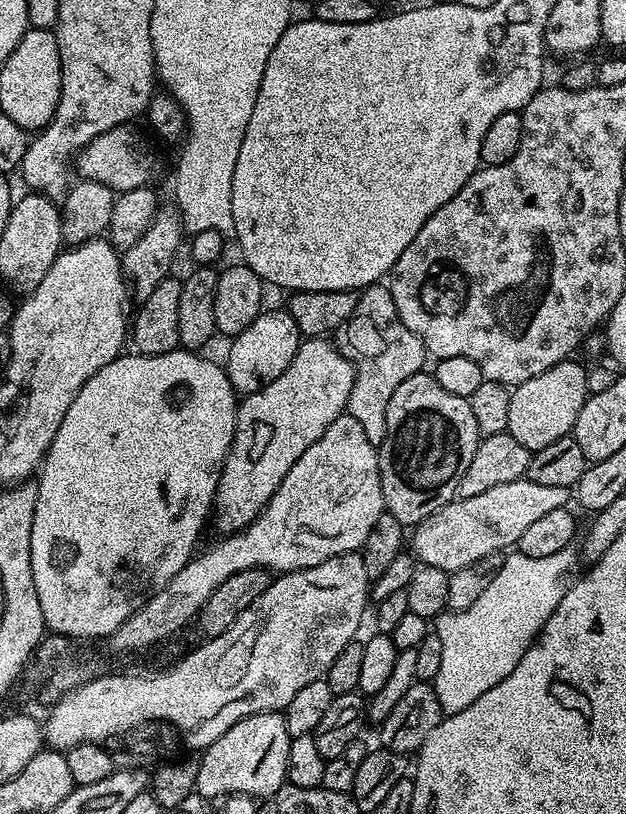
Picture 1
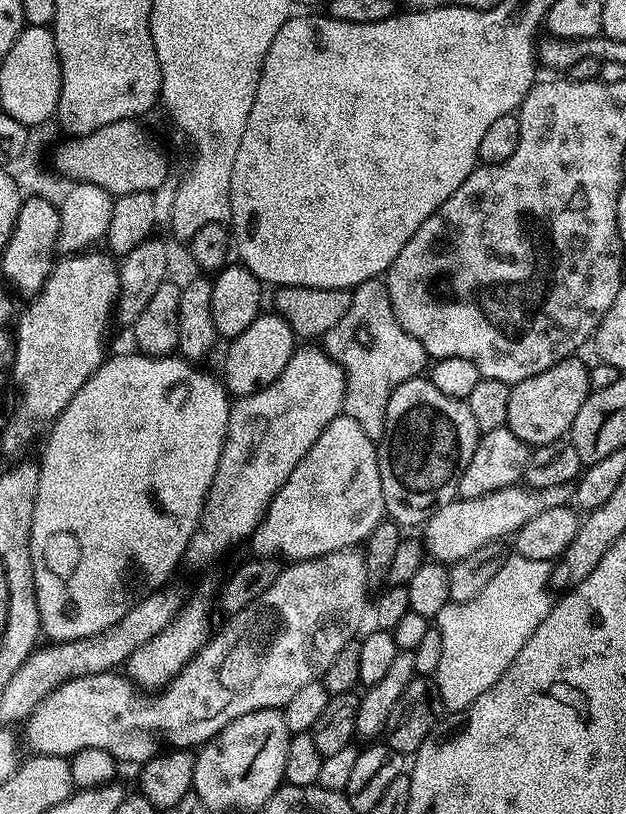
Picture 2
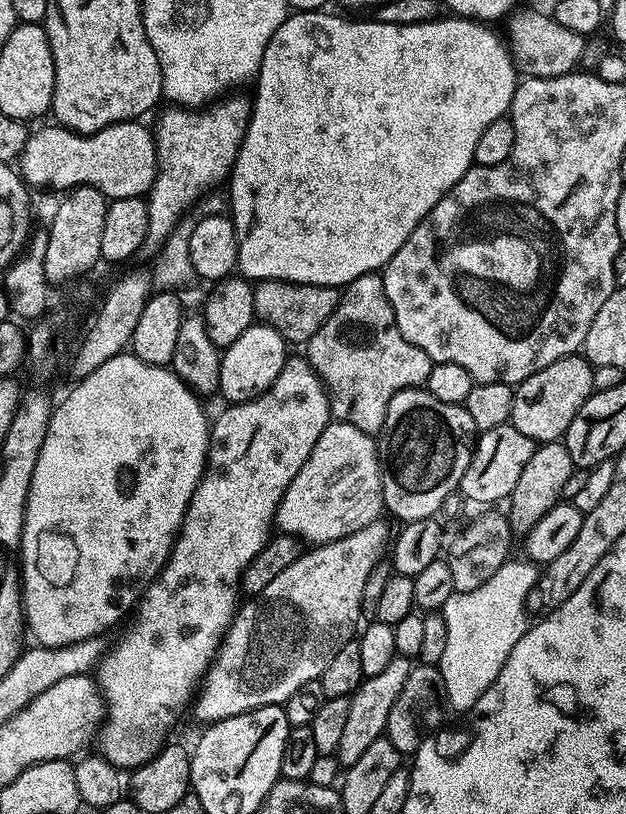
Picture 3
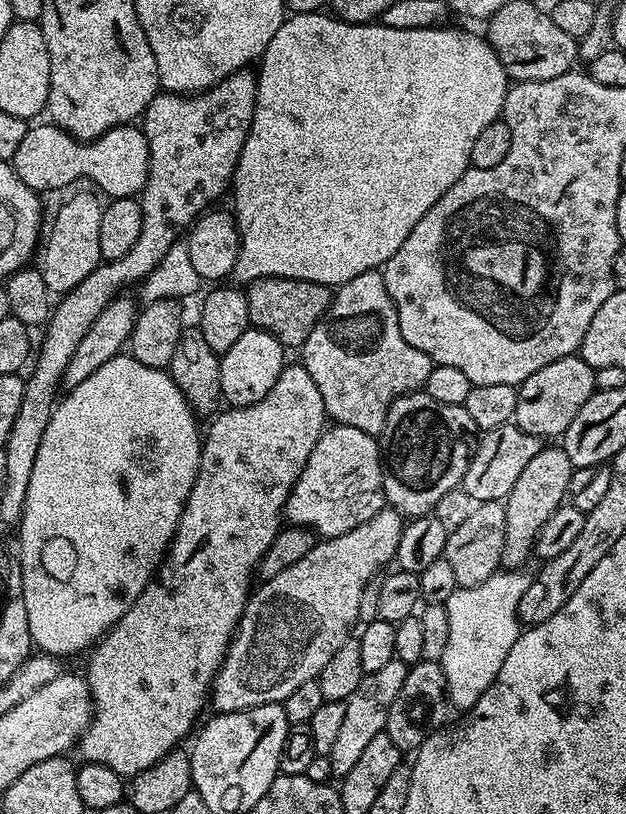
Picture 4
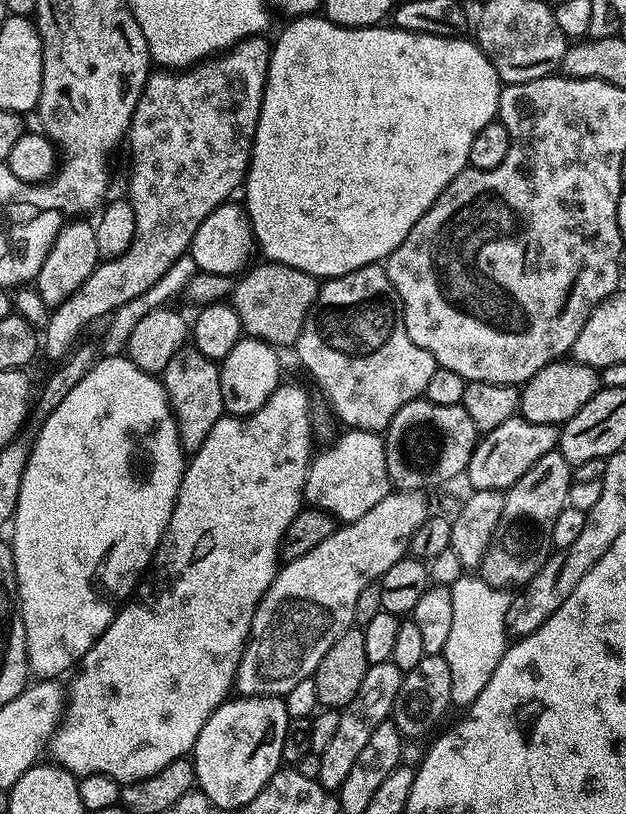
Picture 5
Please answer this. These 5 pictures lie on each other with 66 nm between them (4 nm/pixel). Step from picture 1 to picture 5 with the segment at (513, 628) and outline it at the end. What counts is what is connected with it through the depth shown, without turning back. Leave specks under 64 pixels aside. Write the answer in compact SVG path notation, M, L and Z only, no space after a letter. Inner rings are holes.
M461 574L458 582L450 586L454 602L454 619L451 620L450 638L442 655L450 666L450 690L453 705L467 706L486 690L490 674L498 670L504 651L510 647L510 633L506 626L506 610L510 610L512 596L505 589L495 588L476 574Z

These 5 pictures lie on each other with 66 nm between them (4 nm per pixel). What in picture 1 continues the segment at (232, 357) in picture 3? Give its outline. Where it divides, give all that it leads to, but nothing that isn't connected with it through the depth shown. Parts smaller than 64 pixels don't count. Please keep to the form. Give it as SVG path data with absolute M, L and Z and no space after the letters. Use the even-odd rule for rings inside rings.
M287 310L280 312L261 311L260 316L246 326L246 330L239 332L237 336L231 337L228 348L228 364L226 371L232 388L241 397L249 396L252 392L262 390L262 386L270 386L286 366L294 358L302 339L294 318Z

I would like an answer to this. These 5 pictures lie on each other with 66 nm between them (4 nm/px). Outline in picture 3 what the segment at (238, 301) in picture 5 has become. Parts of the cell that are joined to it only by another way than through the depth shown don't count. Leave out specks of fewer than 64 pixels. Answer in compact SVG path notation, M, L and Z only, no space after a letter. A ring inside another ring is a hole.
M261 279L254 287L254 310L256 320L269 324L284 336L289 345L307 345L308 340L340 305L340 288L321 284L295 284L289 280Z

